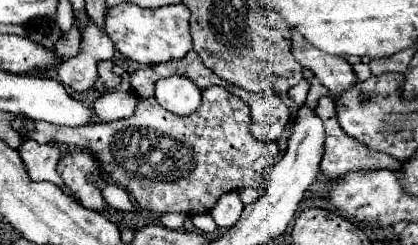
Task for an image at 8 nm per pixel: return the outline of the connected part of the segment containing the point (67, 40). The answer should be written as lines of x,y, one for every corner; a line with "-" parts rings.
74,18
72,29
67,34
63,34
62,38
54,45
54,51
62,57
64,62
76,57
79,53
81,36
78,24
75,21
76,19

